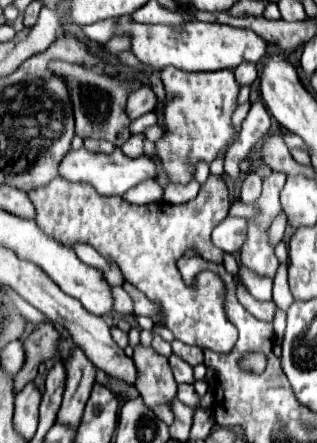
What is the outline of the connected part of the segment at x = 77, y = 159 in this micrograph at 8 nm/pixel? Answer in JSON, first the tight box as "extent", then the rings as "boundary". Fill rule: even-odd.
{"extent":[60,148,158,196],"boundary":[[[80,148],[80,150],[70,150],[64,156],[64,160],[60,164],[60,176],[66,178],[66,180],[72,180],[72,182],[88,182],[102,196],[122,196],[124,192],[128,192],[136,184],[140,184],[140,182],[144,182],[148,178],[156,178],[158,176],[158,166],[148,156],[128,158],[126,154],[122,154],[120,148],[116,148],[114,154],[110,154],[110,156],[92,154],[86,148]]]}

